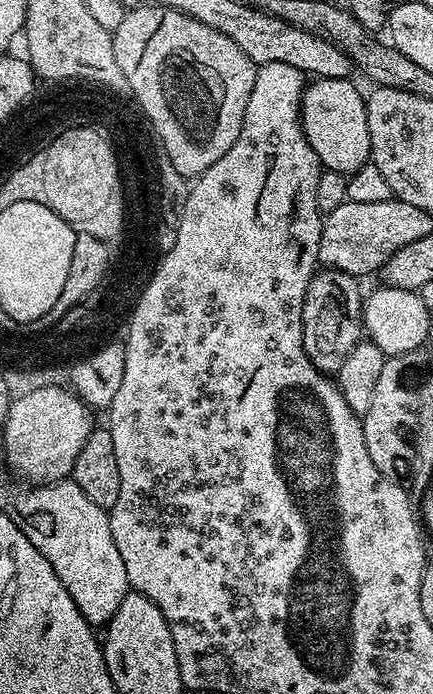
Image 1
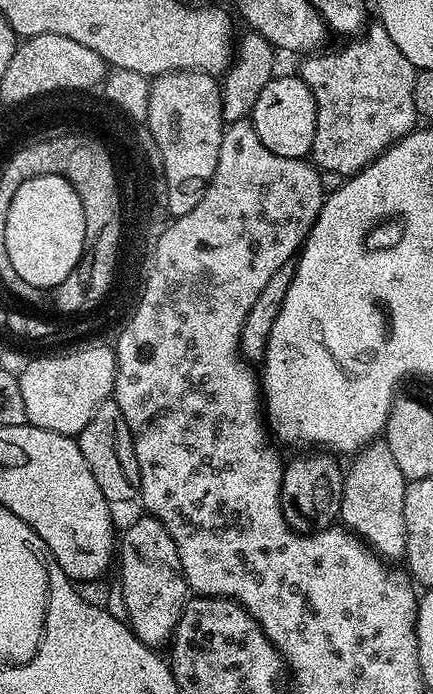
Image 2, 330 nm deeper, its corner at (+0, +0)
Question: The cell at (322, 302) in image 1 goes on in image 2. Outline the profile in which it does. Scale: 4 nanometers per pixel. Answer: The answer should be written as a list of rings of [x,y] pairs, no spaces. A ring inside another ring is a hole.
[[[308,450],[305,456],[287,461],[282,474],[280,487],[280,505],[286,522],[296,532],[305,534],[320,532],[333,527],[340,515],[342,490],[344,489],[344,472],[335,455],[324,450]]]

